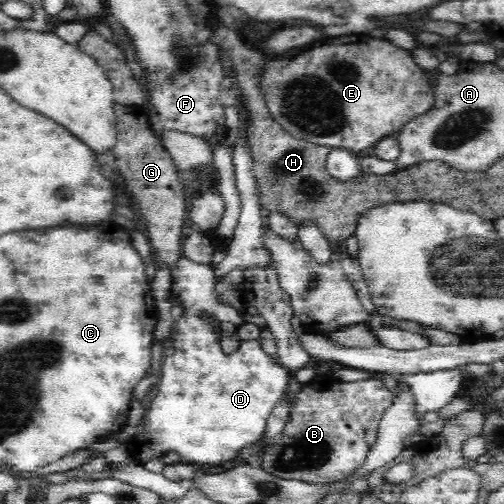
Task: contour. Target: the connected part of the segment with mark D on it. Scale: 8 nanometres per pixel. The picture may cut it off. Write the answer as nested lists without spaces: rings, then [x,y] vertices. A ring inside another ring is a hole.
[[[183,256],[176,266],[178,270],[171,272],[172,295],[176,305],[183,306],[184,310],[183,315],[174,325],[171,335],[174,354],[161,360],[162,378],[160,378],[160,386],[157,386],[158,395],[146,409],[144,418],[141,420],[139,436],[136,438],[140,443],[148,442],[142,444],[142,452],[146,448],[148,453],[144,458],[140,458],[140,451],[132,450],[131,457],[136,463],[143,463],[148,460],[160,460],[170,452],[178,452],[186,462],[220,464],[231,459],[244,444],[254,442],[262,434],[261,430],[266,419],[286,394],[287,384],[292,378],[285,367],[263,350],[259,340],[241,340],[236,351],[225,354],[214,327],[204,319],[204,316],[212,316],[219,323],[225,321],[238,325],[243,322],[241,313],[238,313],[236,308],[219,301],[214,291],[216,278],[210,264],[196,262]]]

